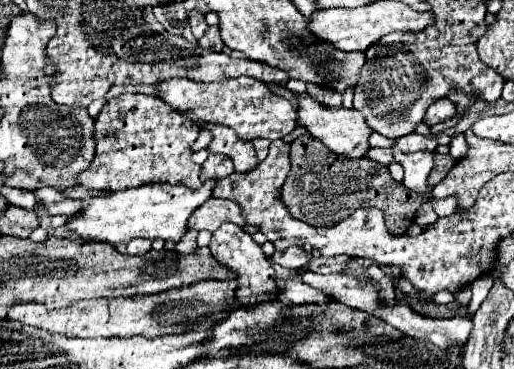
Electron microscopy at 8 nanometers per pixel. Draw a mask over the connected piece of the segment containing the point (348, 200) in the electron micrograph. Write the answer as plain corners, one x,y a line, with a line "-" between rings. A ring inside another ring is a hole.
311,135
297,137
291,143
291,171
281,187
281,199
287,203
289,213
309,225
335,225
349,217
357,207
377,207
385,213
385,225
393,235
405,235
411,227
417,207
425,201
413,191
405,191
403,183
391,179
385,165
367,157
349,159
329,151
321,141

